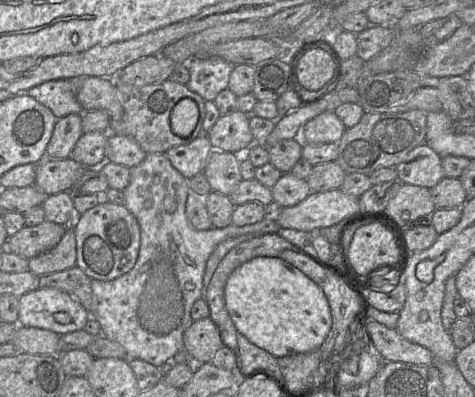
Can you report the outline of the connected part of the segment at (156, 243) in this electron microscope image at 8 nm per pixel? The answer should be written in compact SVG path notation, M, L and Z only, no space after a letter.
M149 153L138 165L130 168L130 182L123 190L124 206L136 217L140 226L141 244L134 267L124 275L110 281L91 281L93 317L101 327L101 335L119 343L126 351L127 360L140 359L156 367L162 366L176 352L184 350L183 333L193 322L191 308L202 298L203 276L208 258L215 247L241 235L259 236L278 233L277 221L264 218L244 226L230 224L224 228L208 230L193 228L186 217L186 201L190 193L188 180L177 171L164 153Z

